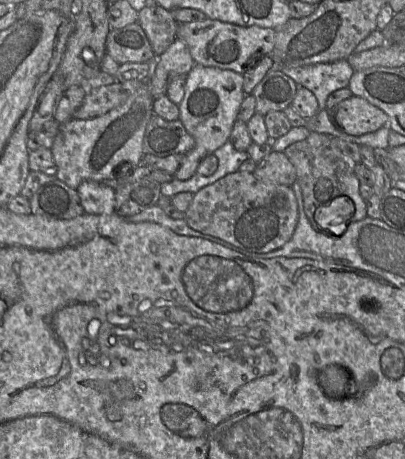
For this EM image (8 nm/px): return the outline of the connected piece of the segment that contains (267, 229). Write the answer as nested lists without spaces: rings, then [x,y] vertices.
[[[236,171],[195,193],[183,219],[195,231],[222,239],[245,253],[261,254],[277,250],[291,239],[298,222],[298,205],[292,187],[263,182],[252,173]]]

